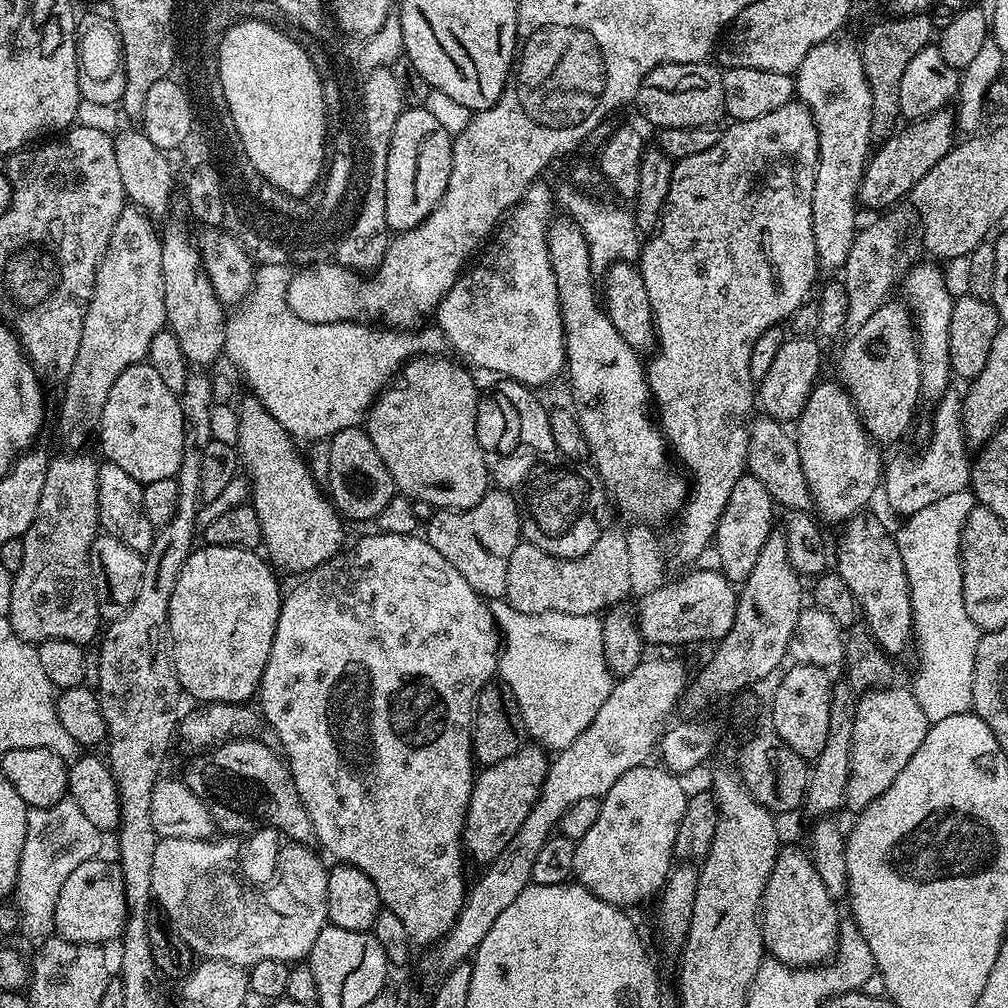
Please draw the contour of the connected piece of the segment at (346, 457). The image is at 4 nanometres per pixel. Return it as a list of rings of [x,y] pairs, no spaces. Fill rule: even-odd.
[[[357,426],[335,432],[327,441],[328,447],[328,488],[327,495],[341,517],[349,516],[352,520],[375,521],[386,510],[386,502],[397,495],[398,489],[394,478],[390,478],[390,470],[386,470],[386,462],[378,450],[374,450],[374,442],[370,442],[367,431]]]

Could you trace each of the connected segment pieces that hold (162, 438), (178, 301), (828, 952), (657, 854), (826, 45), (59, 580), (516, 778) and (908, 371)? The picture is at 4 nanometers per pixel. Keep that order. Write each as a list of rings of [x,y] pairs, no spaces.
[[[141,362],[122,370],[110,386],[106,402],[98,417],[100,424],[100,448],[104,451],[103,459],[107,463],[126,470],[130,478],[137,480],[141,486],[158,482],[158,478],[173,478],[182,462],[183,420],[180,409],[180,397],[162,382],[162,377],[154,371],[154,366]]]
[[[178,226],[161,233],[163,272],[163,305],[166,309],[165,323],[178,338],[183,356],[196,368],[206,368],[223,355],[225,346],[226,310],[216,297],[212,283],[202,278],[204,262],[191,240]]]
[[[781,847],[776,856],[774,870],[760,899],[760,931],[764,933],[764,947],[767,955],[793,966],[816,966],[827,961],[836,951],[836,938],[840,934],[841,913],[836,913],[837,901],[827,892],[826,886],[812,864],[811,855],[803,848]]]
[[[651,763],[639,764],[634,766],[634,770],[626,770],[626,774],[622,774],[622,778],[618,778],[618,782],[614,782],[614,786],[610,786],[610,790],[600,800],[600,813],[594,826],[590,826],[590,830],[586,830],[586,834],[582,839],[576,841],[576,849],[574,850],[574,866],[572,867],[572,876],[580,883],[583,888],[589,888],[598,898],[602,898],[606,902],[610,902],[616,908],[625,910],[631,909],[631,904],[640,904],[643,900],[648,900],[652,895],[654,897],[661,891],[664,884],[668,880],[668,875],[674,868],[674,857],[672,855],[672,847],[674,846],[674,838],[678,834],[678,826],[682,822],[682,818],[686,814],[686,806],[688,805],[689,793],[684,792],[685,782],[679,775],[667,770],[661,770],[659,767],[652,768]]]
[[[840,39],[823,40],[821,44],[815,44],[806,54],[806,58],[802,58],[800,68],[794,74],[796,96],[799,103],[805,104],[810,110],[818,132],[818,166],[814,174],[812,225],[819,267],[823,271],[825,268],[828,272],[834,271],[835,268],[836,271],[843,269],[850,254],[850,246],[854,246],[854,238],[858,231],[856,208],[858,209],[860,183],[864,177],[864,166],[870,159],[870,149],[873,147],[872,132],[874,133],[870,86],[860,57],[861,49],[857,45],[855,48],[848,40]]]
[[[60,456],[49,459],[46,482],[34,522],[24,533],[24,553],[22,570],[12,578],[14,594],[10,594],[8,621],[20,640],[33,646],[47,640],[65,640],[81,646],[97,639],[102,628],[102,617],[96,601],[96,589],[92,583],[92,573],[88,571],[88,551],[97,538],[100,528],[98,506],[98,486],[96,485],[97,461],[88,456]]]
[[[521,746],[514,755],[497,764],[481,767],[473,779],[468,813],[464,819],[462,848],[480,866],[491,864],[498,854],[502,854],[502,850],[506,850],[506,846],[510,846],[510,838],[518,834],[522,822],[526,822],[530,810],[536,805],[536,799],[540,797],[550,756],[543,747],[531,747]]]
[[[885,302],[870,319],[862,325],[862,330],[847,337],[844,349],[840,352],[839,383],[844,385],[852,398],[852,405],[864,424],[864,429],[877,445],[896,444],[908,432],[912,424],[912,415],[916,412],[916,403],[922,400],[920,395],[920,349],[915,341],[916,330],[911,311],[907,303],[892,304]]]

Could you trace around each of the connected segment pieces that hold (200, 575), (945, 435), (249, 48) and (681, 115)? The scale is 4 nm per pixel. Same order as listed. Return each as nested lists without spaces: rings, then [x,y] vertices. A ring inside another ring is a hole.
[[[207,546],[197,547],[186,558],[182,570],[178,574],[178,582],[174,586],[174,594],[170,594],[170,606],[168,607],[168,638],[172,649],[172,669],[181,689],[188,692],[196,699],[196,702],[205,704],[242,704],[252,699],[259,693],[260,679],[266,670],[266,662],[270,658],[270,646],[274,642],[274,634],[278,626],[278,614],[280,613],[280,602],[282,599],[282,588],[276,581],[277,573],[270,567],[269,561],[263,555],[247,548],[231,548],[230,546]]]
[[[949,390],[941,396],[935,403],[934,416],[932,418],[932,432],[928,442],[928,448],[923,452],[918,462],[907,460],[904,456],[898,456],[892,459],[884,468],[884,479],[882,482],[882,492],[886,494],[886,500],[889,506],[903,517],[910,517],[919,510],[930,506],[939,499],[946,498],[947,495],[965,491],[971,483],[971,461],[968,460],[967,441],[964,438],[963,431],[963,399],[961,395],[954,390]]]
[[[249,19],[240,28],[229,31],[228,41],[222,45],[224,98],[227,111],[231,112],[238,134],[243,134],[242,146],[245,148],[249,162],[254,170],[265,172],[269,179],[276,180],[279,187],[304,188],[316,178],[316,168],[320,168],[320,84],[316,84],[316,76],[312,76],[312,68],[308,68],[308,60],[304,60],[305,45],[300,45],[299,39],[293,38],[287,31],[281,30],[275,23],[267,19]]]
[[[712,62],[663,64],[646,74],[636,95],[634,108],[637,108],[650,123],[656,124],[657,129],[707,128],[715,125],[716,115],[724,112],[723,77],[723,71]]]

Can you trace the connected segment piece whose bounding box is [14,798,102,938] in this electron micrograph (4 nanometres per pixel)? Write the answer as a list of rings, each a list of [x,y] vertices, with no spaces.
[[[70,798],[59,800],[49,808],[29,808],[26,842],[22,842],[22,858],[18,862],[18,878],[14,904],[18,909],[19,931],[28,936],[48,938],[53,935],[54,906],[70,873],[82,862],[97,859],[102,833]]]

